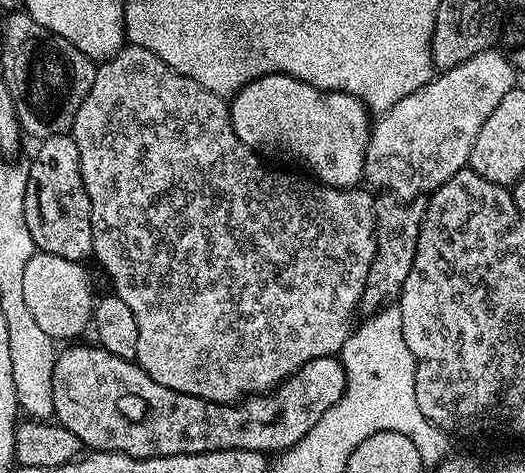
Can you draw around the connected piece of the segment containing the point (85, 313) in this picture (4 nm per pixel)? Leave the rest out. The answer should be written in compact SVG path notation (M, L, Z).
M39 250L33 254L26 266L26 271L24 271L24 297L26 297L28 303L30 315L34 317L34 322L38 322L38 327L41 330L46 330L46 334L53 342L61 342L60 340L72 342L83 337L80 335L84 331L89 331L92 322L94 295L92 296L92 284L88 281L88 272L84 267L85 265L79 260L58 258L58 254Z

